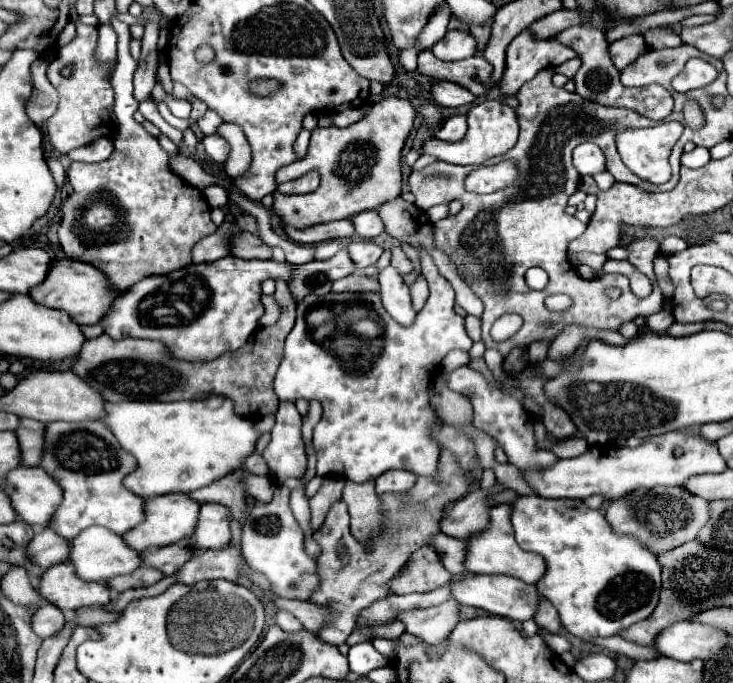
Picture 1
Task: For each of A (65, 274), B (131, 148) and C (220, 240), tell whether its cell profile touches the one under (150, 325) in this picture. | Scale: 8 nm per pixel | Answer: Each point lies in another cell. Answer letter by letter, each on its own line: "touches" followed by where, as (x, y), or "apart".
A: touches (108, 309)
B: touches (153, 274)
C: touches (210, 262)

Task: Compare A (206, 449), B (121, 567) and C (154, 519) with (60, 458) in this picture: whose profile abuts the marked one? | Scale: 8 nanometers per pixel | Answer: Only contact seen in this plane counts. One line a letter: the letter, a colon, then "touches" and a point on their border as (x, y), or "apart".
A: touches (128, 454)
B: touches (96, 525)
C: touches (139, 522)

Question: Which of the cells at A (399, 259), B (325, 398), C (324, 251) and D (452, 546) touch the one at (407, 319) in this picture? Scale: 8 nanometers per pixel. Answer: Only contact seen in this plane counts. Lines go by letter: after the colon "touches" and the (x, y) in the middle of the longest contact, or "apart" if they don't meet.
A: touches (396, 270)
B: touches (391, 316)
C: apart
D: apart

